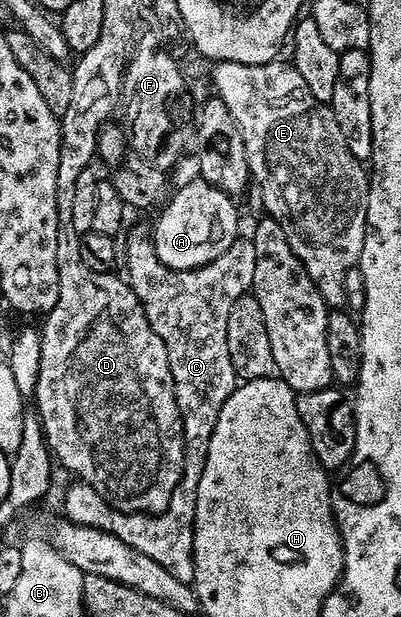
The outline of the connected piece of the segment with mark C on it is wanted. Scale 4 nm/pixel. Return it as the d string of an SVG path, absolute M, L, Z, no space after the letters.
M135 230L127 238L127 250L125 246L125 262L127 258L127 274L125 273L125 281L131 287L131 291L137 296L137 300L143 305L145 316L149 320L149 324L153 328L153 332L157 332L157 336L161 336L161 340L165 344L165 352L169 352L169 368L173 372L173 384L175 385L175 395L177 396L177 408L179 414L183 418L183 475L177 484L177 488L173 488L173 496L169 500L169 504L165 508L165 512L160 514L123 514L120 510L115 510L105 501L103 497L95 491L88 482L82 480L72 481L68 494L65 496L65 504L62 513L65 518L77 525L92 526L93 529L101 529L113 536L117 536L119 540L123 540L125 544L131 545L137 552L144 553L145 556L152 557L153 560L161 564L167 572L171 572L179 581L191 584L195 581L195 557L193 556L193 536L195 535L195 505L197 504L197 484L201 484L201 472L205 468L205 460L207 459L207 449L209 448L209 440L213 436L213 428L217 428L217 416L221 416L221 408L225 404L225 400L229 400L229 396L236 388L237 379L233 372L233 362L229 360L229 344L227 343L227 325L229 324L229 308L233 308L233 300L237 300L243 294L248 293L251 289L251 281L253 280L253 268L255 267L255 244L252 239L245 239L240 236L235 239L230 248L217 260L211 261L207 265L203 265L196 270L171 270L165 264L161 264L161 260L155 251L155 244L150 233L142 234L141 231Z

